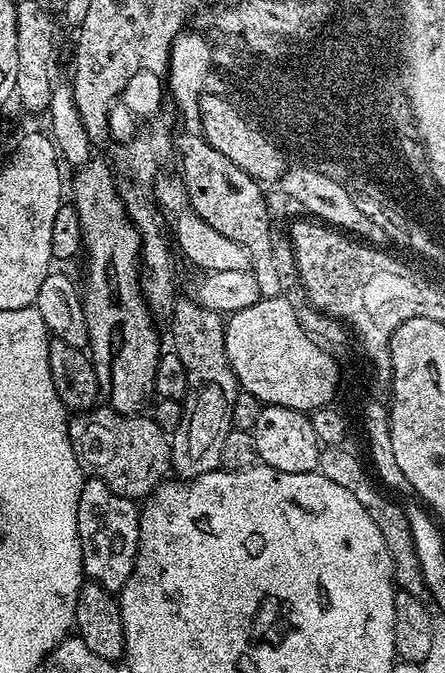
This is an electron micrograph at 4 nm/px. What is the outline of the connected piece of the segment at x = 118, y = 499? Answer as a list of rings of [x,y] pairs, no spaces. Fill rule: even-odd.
[[[85,479],[82,498],[78,498],[78,534],[84,574],[91,583],[101,584],[113,594],[124,587],[136,565],[136,551],[140,545],[140,513],[137,501],[114,494],[106,482]]]

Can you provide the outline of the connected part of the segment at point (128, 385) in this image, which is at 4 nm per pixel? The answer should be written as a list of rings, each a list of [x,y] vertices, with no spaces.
[[[97,158],[88,160],[79,169],[80,172],[70,180],[70,200],[75,204],[84,235],[84,248],[88,252],[88,273],[82,284],[82,303],[89,327],[88,348],[90,359],[96,368],[101,389],[106,390],[107,403],[115,412],[136,414],[154,392],[154,374],[162,355],[160,336],[156,333],[157,321],[148,306],[145,289],[142,287],[142,241],[140,230],[132,222],[129,209],[124,208],[124,200],[116,189],[116,180],[112,172]]]

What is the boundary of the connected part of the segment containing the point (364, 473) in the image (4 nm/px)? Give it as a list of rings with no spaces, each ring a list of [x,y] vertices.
[[[348,446],[325,447],[320,453],[318,471],[326,478],[330,478],[330,482],[338,482],[338,486],[346,486],[346,490],[350,490],[350,494],[354,494],[354,498],[358,498],[358,502],[366,506],[366,514],[374,518],[374,526],[378,526],[379,532],[382,533],[382,539],[386,541],[386,550],[390,550],[392,577],[396,580],[397,589],[423,597],[426,589],[422,578],[422,562],[418,562],[418,550],[414,550],[414,534],[410,534],[407,511],[383,496],[385,493],[378,487],[369,469],[364,469],[363,462],[348,449]]]

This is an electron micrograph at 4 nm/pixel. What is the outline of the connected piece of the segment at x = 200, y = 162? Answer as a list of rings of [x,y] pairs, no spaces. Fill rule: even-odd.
[[[187,134],[180,140],[180,168],[193,211],[214,230],[246,248],[254,261],[256,280],[265,297],[281,295],[280,272],[276,269],[276,252],[272,249],[272,224],[266,192],[246,170],[238,170],[226,154],[218,154],[200,134]]]

